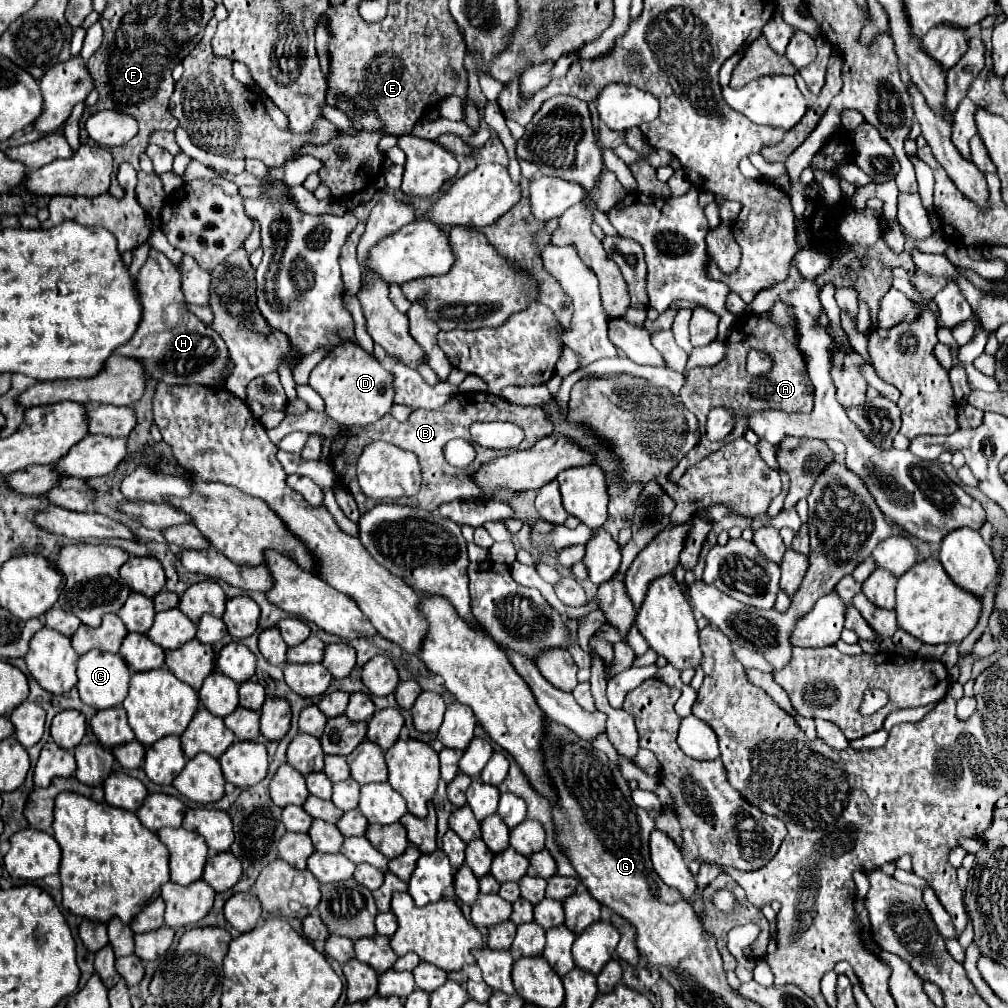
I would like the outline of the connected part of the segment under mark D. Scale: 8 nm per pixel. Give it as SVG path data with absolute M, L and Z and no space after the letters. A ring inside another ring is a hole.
M357 344L335 348L311 372L309 386L325 400L325 412L339 426L367 426L385 416L393 406L391 374Z

